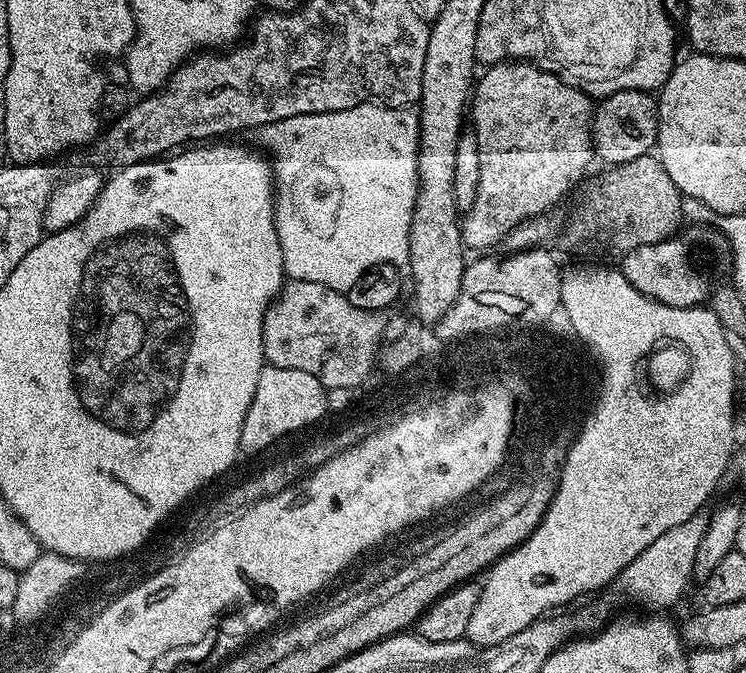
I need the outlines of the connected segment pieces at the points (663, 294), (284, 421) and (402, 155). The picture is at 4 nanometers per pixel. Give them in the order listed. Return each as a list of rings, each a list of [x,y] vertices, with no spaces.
[[[692,226],[688,232],[692,241],[683,240],[683,235],[677,234],[657,244],[638,246],[623,253],[621,260],[624,261],[619,261],[618,267],[630,282],[630,286],[634,286],[652,300],[675,308],[695,308],[703,305],[709,299],[710,287],[708,288],[708,276],[704,273],[708,264],[700,260],[700,248],[716,248],[716,256],[720,260],[727,261],[730,256],[727,238],[715,227],[706,227]]]
[[[265,366],[258,374],[258,386],[254,390],[252,401],[251,416],[247,416],[247,427],[244,428],[244,444],[247,444],[248,449],[258,449],[273,437],[312,420],[320,415],[321,405],[324,405],[321,390],[312,377],[304,375],[303,372],[291,372],[285,368],[271,366]]]
[[[359,104],[337,112],[311,112],[308,116],[295,116],[267,124],[259,129],[259,147],[269,157],[274,181],[274,207],[276,210],[276,233],[282,246],[284,275],[288,280],[318,282],[318,286],[330,286],[330,290],[347,294],[362,278],[379,264],[407,265],[410,250],[410,222],[414,218],[418,182],[418,150],[420,149],[420,117],[411,107],[386,108],[382,104]]]

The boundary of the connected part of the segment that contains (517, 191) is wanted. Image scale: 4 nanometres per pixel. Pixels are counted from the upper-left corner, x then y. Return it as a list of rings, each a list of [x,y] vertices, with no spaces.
[[[505,62],[494,64],[483,69],[484,77],[477,79],[474,91],[470,97],[470,124],[474,129],[478,142],[478,157],[481,163],[479,167],[479,181],[477,197],[463,217],[460,226],[460,238],[464,241],[465,249],[484,248],[480,250],[492,250],[495,244],[499,245],[505,236],[510,234],[522,222],[533,220],[535,216],[542,216],[550,212],[550,208],[559,202],[580,179],[588,172],[588,167],[594,164],[594,149],[592,147],[592,114],[594,111],[593,97],[588,96],[582,90],[571,88],[566,82],[559,80],[554,74],[542,70],[536,64],[527,62]]]

